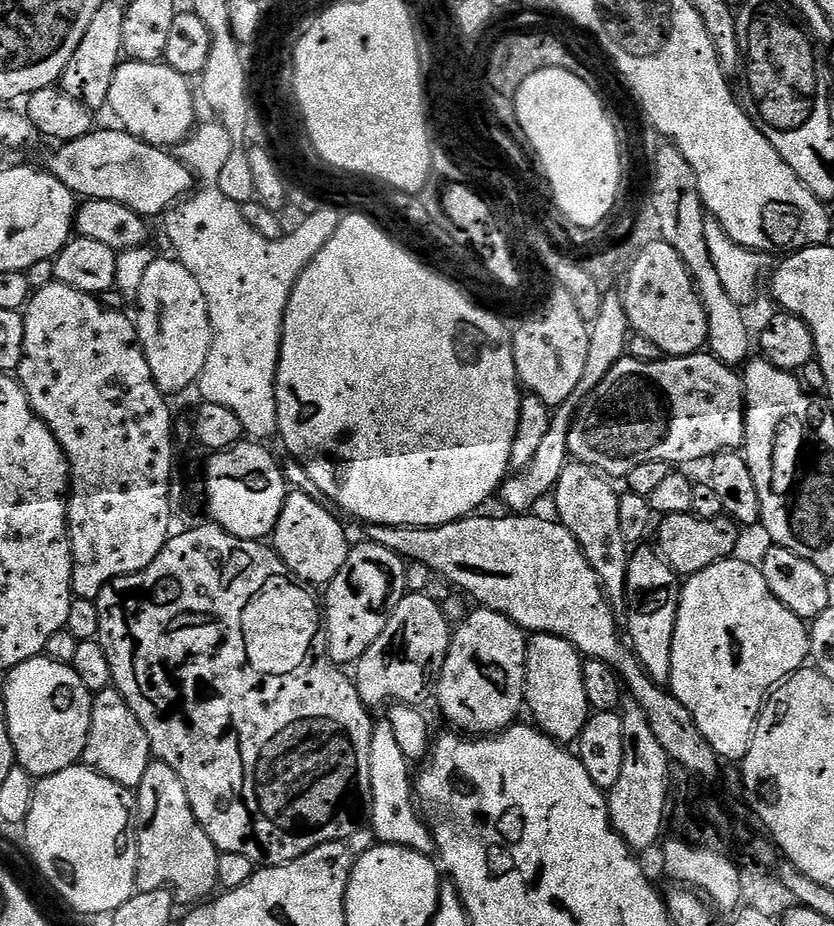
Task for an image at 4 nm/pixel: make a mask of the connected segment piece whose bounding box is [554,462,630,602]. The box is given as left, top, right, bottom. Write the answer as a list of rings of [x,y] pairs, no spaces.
[[[575,462],[565,464],[554,489],[555,515],[559,523],[564,524],[570,534],[574,534],[582,554],[586,554],[586,562],[590,562],[594,574],[598,574],[604,595],[609,601],[620,602],[624,598],[630,546],[622,538],[622,526],[618,522],[620,492],[612,489],[612,484],[609,477],[595,468]]]

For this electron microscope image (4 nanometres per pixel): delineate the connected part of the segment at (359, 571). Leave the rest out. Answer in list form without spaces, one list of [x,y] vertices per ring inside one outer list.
[[[371,542],[349,547],[342,570],[322,596],[322,628],[328,637],[328,657],[337,666],[352,666],[370,650],[370,642],[386,630],[390,609],[408,592],[404,557]]]

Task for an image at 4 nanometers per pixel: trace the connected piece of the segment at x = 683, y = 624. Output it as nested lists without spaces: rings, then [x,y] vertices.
[[[736,559],[719,560],[714,566],[706,566],[706,570],[687,577],[683,581],[680,589],[680,605],[676,611],[670,691],[678,698],[678,702],[682,702],[682,706],[686,706],[686,710],[690,710],[690,714],[694,714],[694,722],[698,722],[698,730],[702,730],[702,734],[706,734],[706,742],[710,742],[710,746],[714,746],[716,753],[725,761],[736,760],[736,762],[740,762],[748,755],[752,745],[752,733],[756,730],[756,720],[760,716],[764,702],[768,699],[773,687],[805,667],[810,656],[808,646],[810,628],[805,621],[798,619],[790,609],[782,606],[782,602],[778,602],[778,598],[774,598],[770,586],[766,586],[766,578],[760,573],[759,567],[755,563],[747,564],[744,560]]]

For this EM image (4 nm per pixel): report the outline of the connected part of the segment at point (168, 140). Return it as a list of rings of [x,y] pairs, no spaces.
[[[124,62],[114,74],[108,104],[120,119],[118,124],[123,131],[154,148],[168,150],[172,148],[171,144],[183,145],[198,124],[196,104],[192,101],[192,88],[188,84],[191,84],[189,77],[178,74],[178,70],[169,64]]]

